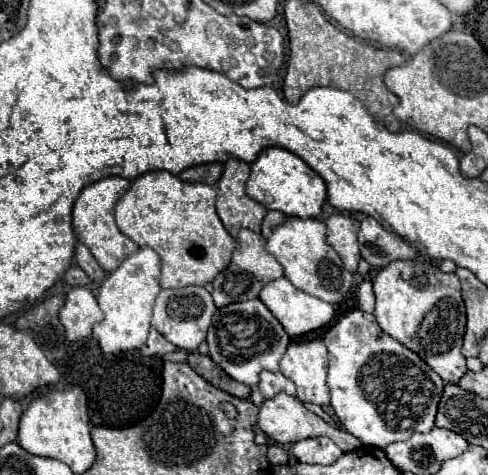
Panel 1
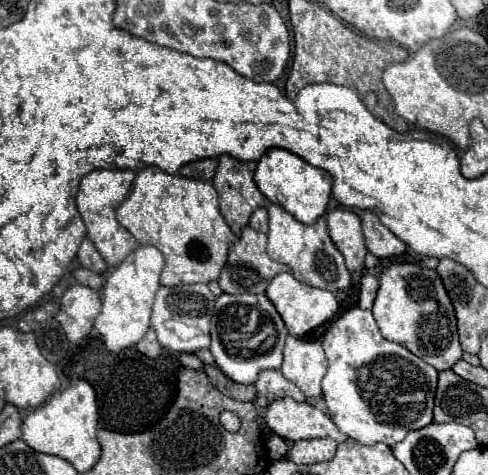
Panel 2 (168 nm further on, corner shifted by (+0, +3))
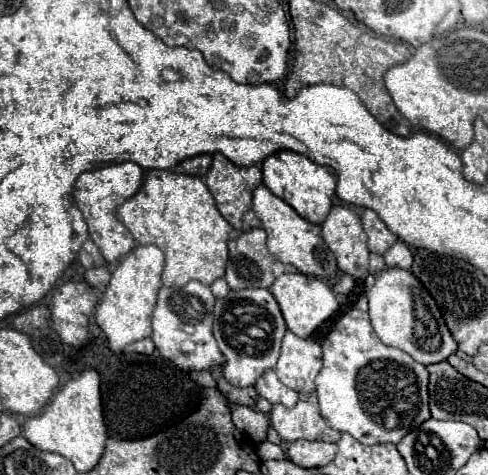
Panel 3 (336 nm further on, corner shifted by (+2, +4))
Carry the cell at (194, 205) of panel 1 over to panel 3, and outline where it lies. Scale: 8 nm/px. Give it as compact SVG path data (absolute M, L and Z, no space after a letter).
M146 171L142 189L128 201L118 207L118 219L130 229L136 239L136 245L156 245L164 251L165 266L162 271L162 287L182 287L188 281L196 279L204 285L214 283L224 277L226 261L228 261L228 245L232 225L220 215L216 209L214 197L206 183L200 177L172 171Z

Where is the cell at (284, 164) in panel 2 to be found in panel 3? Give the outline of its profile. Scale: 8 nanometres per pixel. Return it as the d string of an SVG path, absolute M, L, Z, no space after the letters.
M278 151L264 159L262 163L262 175L264 185L282 201L292 205L300 217L304 217L310 223L324 223L328 211L332 209L332 197L336 189L336 173L332 167L318 165L310 161L308 157L294 153L294 151Z

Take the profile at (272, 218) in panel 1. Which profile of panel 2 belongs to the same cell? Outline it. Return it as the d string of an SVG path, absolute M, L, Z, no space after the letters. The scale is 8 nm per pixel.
M258 208L252 218L250 218L250 226L254 230L260 230L260 232L268 232L268 210L266 208Z

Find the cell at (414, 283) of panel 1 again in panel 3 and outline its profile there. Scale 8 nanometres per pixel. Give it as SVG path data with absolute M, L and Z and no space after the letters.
M396 267L380 271L376 275L376 283L366 292L366 297L374 333L384 345L402 349L422 365L446 361L452 353L456 353L458 345L448 333L440 309L436 309L436 303L432 301L430 293L420 285L420 281L412 277L412 271Z

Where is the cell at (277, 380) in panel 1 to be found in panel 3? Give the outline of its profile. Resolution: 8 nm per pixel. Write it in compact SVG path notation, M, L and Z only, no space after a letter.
M272 369L266 371L262 377L258 377L258 381L256 381L254 387L258 389L258 395L264 397L264 399L268 399L272 405L282 403L284 407L292 407L292 405L296 405L296 401L298 401L298 393L292 391L292 389L288 389L288 387L278 379L278 375L276 375Z

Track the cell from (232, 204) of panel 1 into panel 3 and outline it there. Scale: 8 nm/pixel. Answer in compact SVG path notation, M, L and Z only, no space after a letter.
M214 153L214 163L206 175L206 185L216 199L222 217L234 227L242 227L242 217L252 209L252 191L262 183L258 165L238 167L222 153Z

